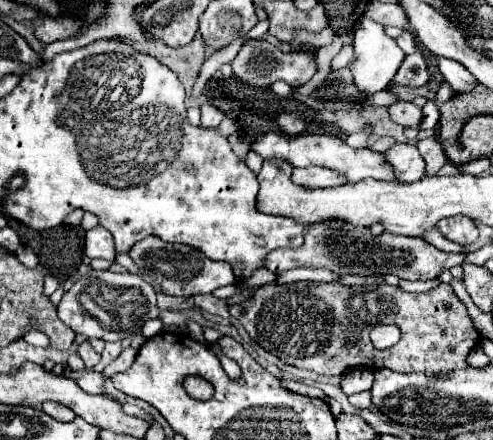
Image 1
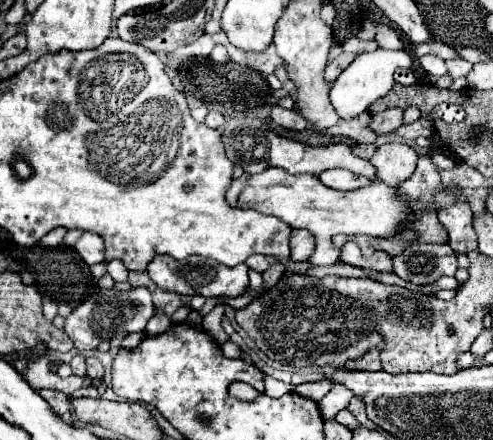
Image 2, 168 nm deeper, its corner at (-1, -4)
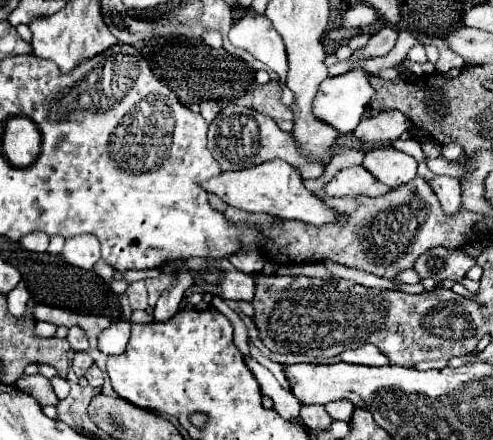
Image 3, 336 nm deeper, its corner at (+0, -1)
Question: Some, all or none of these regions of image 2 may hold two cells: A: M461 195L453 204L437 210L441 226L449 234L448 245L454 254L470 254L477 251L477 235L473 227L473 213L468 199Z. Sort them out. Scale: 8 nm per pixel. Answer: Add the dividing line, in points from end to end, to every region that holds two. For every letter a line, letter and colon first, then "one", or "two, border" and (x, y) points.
A: one

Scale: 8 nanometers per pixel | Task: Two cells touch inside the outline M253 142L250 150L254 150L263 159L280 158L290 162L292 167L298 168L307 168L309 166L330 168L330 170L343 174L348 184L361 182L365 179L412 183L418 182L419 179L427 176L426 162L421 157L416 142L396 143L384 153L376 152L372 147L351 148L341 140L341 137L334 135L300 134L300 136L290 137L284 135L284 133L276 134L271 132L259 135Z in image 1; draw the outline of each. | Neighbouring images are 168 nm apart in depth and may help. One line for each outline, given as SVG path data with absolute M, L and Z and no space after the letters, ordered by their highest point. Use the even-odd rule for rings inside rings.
M274 132L259 135L253 140L250 150L254 150L258 156L267 158L280 158L290 162L292 167L307 168L309 166L318 166L330 168L343 174L348 184L361 182L365 179L375 179L379 181L397 182L398 178L394 174L393 166L386 161L386 156L382 152L376 152L372 147L351 148L341 140L341 137L334 135L304 135L286 136L284 133L276 134Z
M416 142L396 143L384 154L386 161L389 161L390 165L393 166L398 182L418 182L419 179L427 176L426 162L421 157Z

